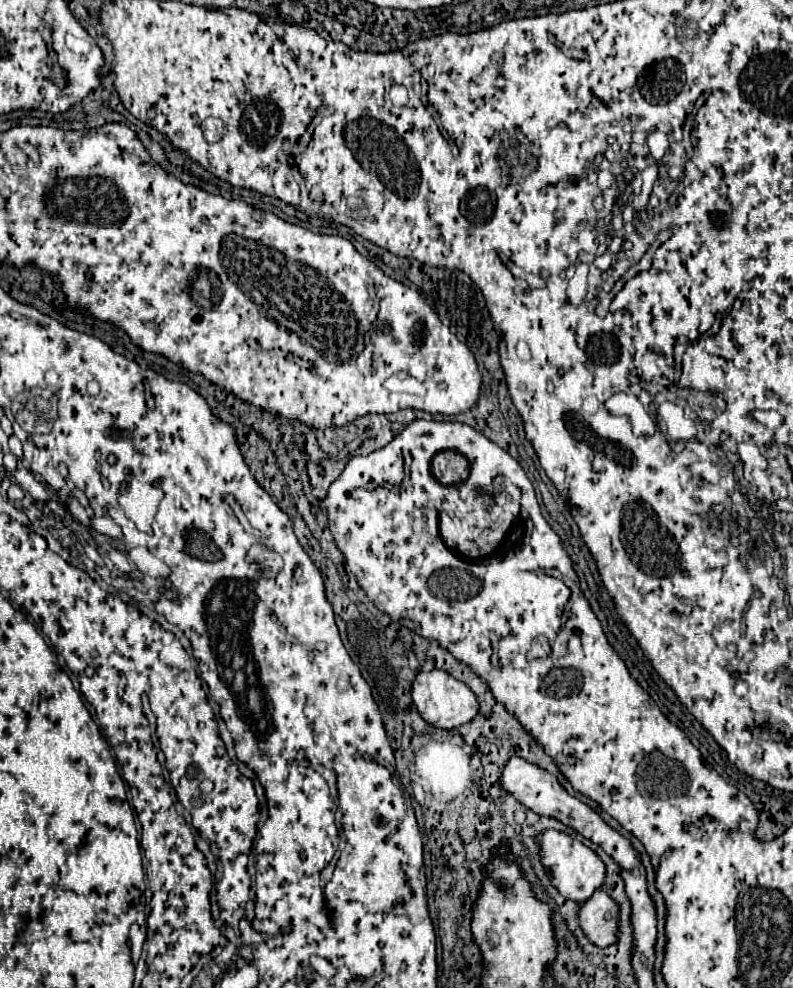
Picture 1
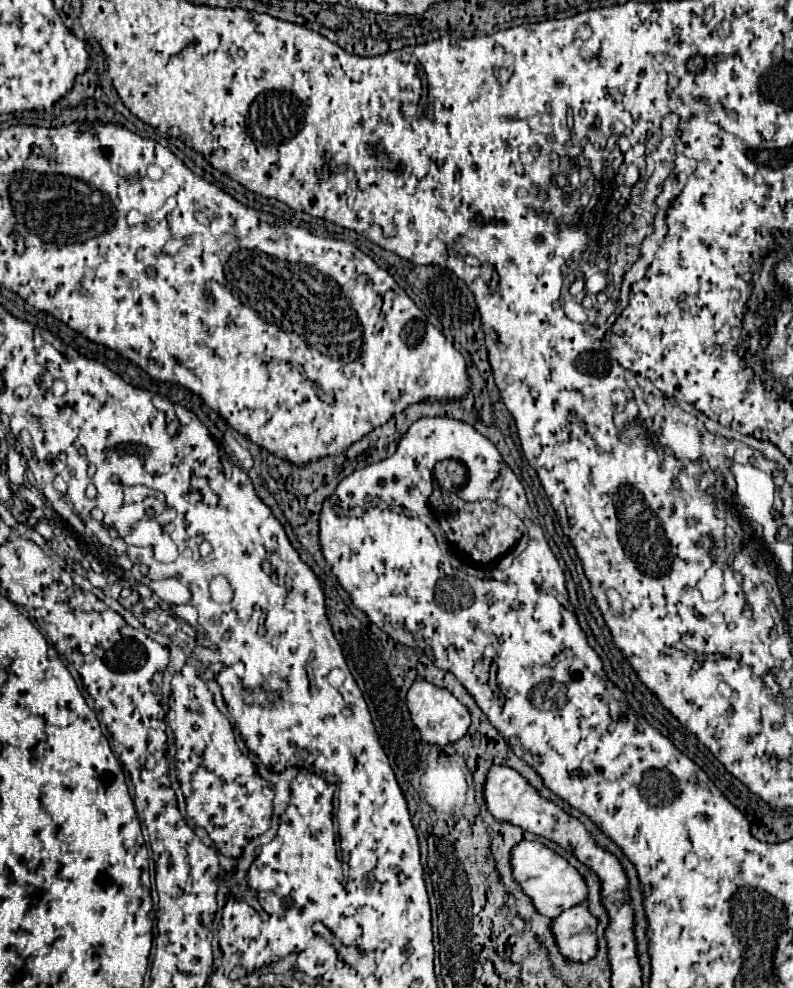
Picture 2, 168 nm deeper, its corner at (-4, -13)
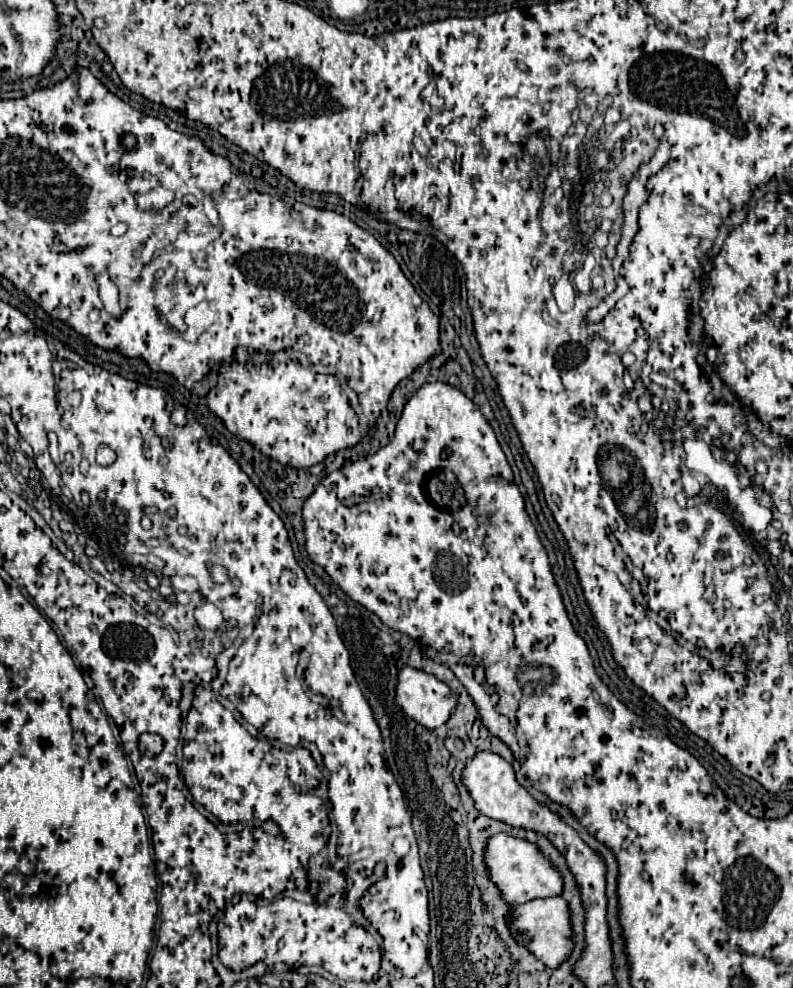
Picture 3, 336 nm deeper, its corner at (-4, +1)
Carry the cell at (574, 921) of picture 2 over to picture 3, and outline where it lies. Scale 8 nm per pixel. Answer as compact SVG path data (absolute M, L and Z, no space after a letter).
M551 896L541 900L531 900L521 906L513 906L511 928L517 934L517 940L525 944L545 966L559 968L573 952L573 926L571 926L571 910L569 902L563 896Z

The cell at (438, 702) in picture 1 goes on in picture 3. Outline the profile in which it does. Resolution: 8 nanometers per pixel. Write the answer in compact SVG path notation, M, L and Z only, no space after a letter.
M403 666L403 670L399 672L395 700L407 716L411 716L415 722L419 722L421 726L425 726L429 730L435 730L451 718L451 714L459 702L459 694L455 690L451 690L445 682L435 678L433 674L427 674L423 670L415 670L411 666Z

